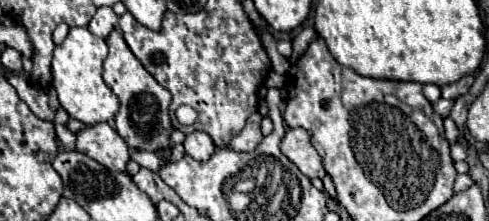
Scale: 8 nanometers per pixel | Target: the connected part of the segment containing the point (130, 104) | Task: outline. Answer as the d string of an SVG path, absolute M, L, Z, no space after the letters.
M116 27L110 37L106 39L108 43L108 57L104 59L104 83L114 91L114 95L120 101L120 111L116 113L116 131L120 137L128 143L132 149L142 149L142 151L162 151L170 147L170 133L174 131L170 123L170 113L168 105L172 101L172 95L168 89L164 89L146 69L144 65L136 59L136 55L130 51L126 45L122 31Z

